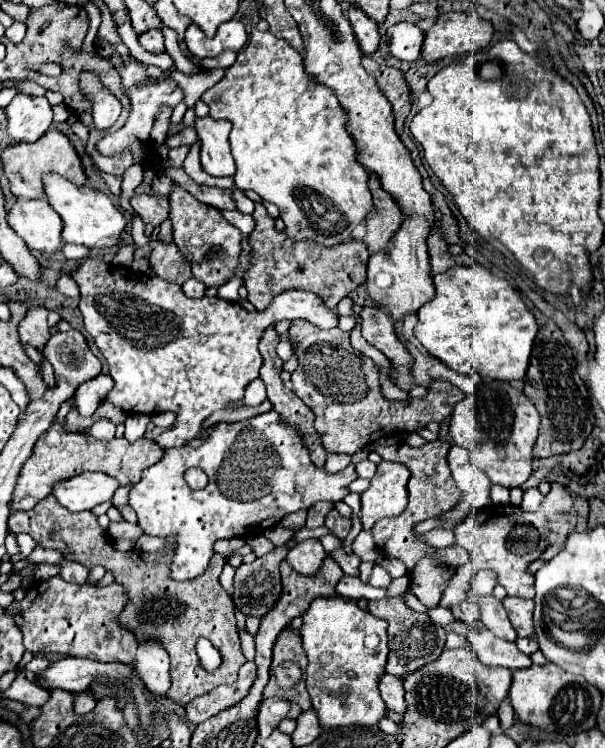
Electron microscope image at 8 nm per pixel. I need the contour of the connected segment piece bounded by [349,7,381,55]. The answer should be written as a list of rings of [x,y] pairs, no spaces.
[[[349,7],[349,23],[353,27],[353,33],[361,45],[361,51],[365,55],[371,55],[377,51],[381,35],[377,29],[375,21],[369,21],[369,17],[365,17],[357,7]]]

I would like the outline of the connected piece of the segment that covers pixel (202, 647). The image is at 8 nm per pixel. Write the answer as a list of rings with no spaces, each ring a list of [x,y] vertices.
[[[199,639],[197,641],[197,655],[201,659],[201,665],[207,669],[207,671],[213,671],[221,665],[221,655],[219,651],[207,641],[207,639]]]

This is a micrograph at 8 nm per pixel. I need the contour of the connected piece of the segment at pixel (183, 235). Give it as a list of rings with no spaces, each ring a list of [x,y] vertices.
[[[177,187],[171,193],[171,223],[175,245],[187,257],[193,269],[193,277],[203,281],[207,287],[223,285],[235,275],[239,251],[241,251],[241,235],[239,229],[233,227],[215,207],[197,201],[191,193]]]

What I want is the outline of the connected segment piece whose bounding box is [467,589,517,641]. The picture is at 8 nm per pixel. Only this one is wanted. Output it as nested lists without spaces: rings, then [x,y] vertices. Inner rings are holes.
[[[471,589],[467,591],[467,599],[475,601],[481,607],[481,621],[491,633],[495,633],[497,637],[507,639],[507,641],[515,641],[517,639],[515,629],[511,627],[511,623],[507,619],[507,611],[503,611],[503,603],[501,601],[497,601],[493,595],[477,597]]]

